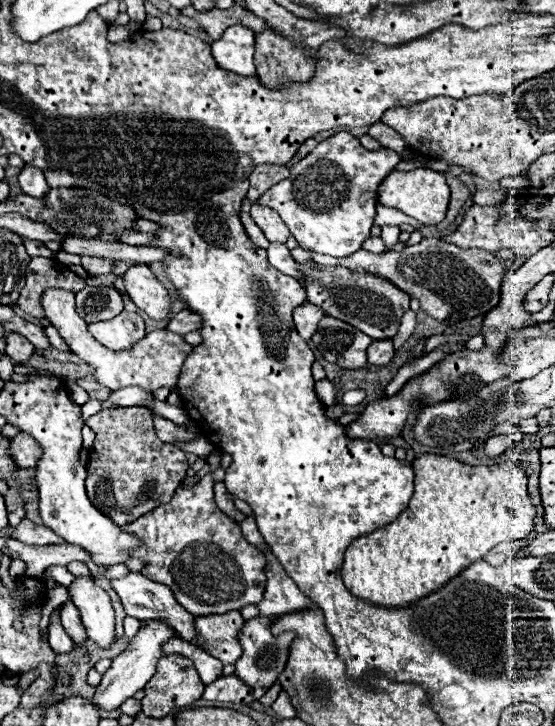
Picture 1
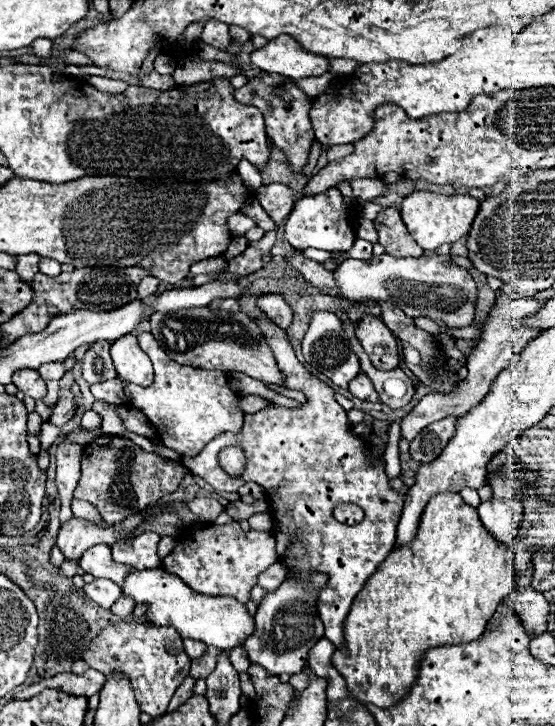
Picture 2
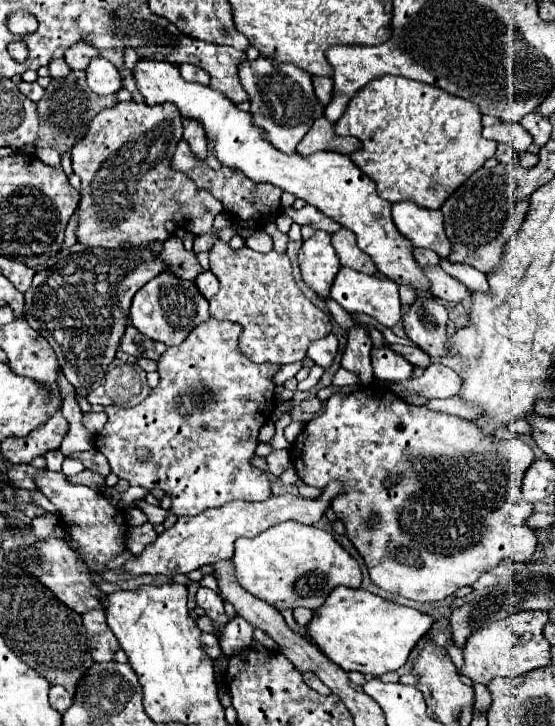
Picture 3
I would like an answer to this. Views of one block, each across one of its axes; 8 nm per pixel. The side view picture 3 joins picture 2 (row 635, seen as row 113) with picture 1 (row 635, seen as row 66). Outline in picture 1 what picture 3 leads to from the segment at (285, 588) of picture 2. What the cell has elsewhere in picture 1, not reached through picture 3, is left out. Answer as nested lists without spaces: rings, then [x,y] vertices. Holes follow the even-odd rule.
[[[258,616],[252,618],[244,624],[242,632],[240,632],[240,646],[244,648],[244,656],[240,656],[240,660],[236,662],[236,676],[252,686],[254,690],[254,698],[260,698],[268,692],[268,688],[278,680],[280,672],[284,672],[286,662],[288,662],[288,652],[290,652],[290,644],[292,640],[296,640],[294,632],[282,632],[280,636],[274,636],[270,632],[270,624],[274,624],[276,616],[268,618],[268,616]]]

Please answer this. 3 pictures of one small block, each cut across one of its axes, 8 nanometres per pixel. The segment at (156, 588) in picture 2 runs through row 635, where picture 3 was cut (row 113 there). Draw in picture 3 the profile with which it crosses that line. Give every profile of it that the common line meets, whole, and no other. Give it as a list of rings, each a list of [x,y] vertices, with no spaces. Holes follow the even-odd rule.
[[[138,60],[134,80],[148,106],[170,102],[178,106],[180,116],[202,124],[206,138],[212,142],[212,154],[224,166],[244,172],[254,182],[274,184],[280,190],[302,198],[306,204],[316,206],[356,234],[358,248],[376,262],[376,268],[384,276],[392,278],[396,284],[412,284],[416,292],[428,292],[428,280],[424,280],[420,266],[412,258],[412,244],[408,244],[392,224],[392,204],[376,194],[376,184],[350,160],[350,156],[338,152],[314,152],[310,156],[280,152],[266,140],[264,130],[254,124],[250,112],[240,110],[238,104],[210,86],[186,82],[180,76],[178,66],[168,62]]]

